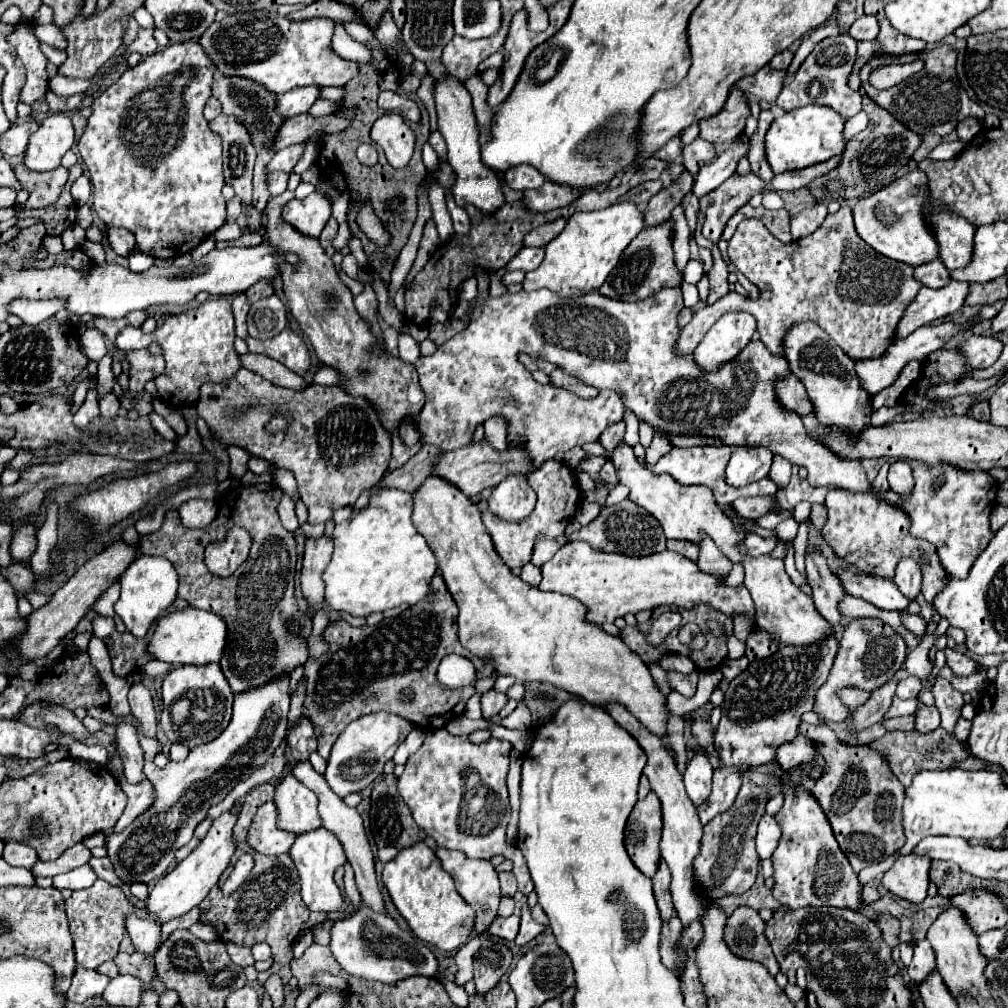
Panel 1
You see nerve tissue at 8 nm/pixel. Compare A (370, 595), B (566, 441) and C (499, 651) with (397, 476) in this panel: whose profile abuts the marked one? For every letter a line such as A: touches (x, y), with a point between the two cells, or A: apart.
A: touches (398, 488)
B: touches (433, 445)
C: touches (421, 484)

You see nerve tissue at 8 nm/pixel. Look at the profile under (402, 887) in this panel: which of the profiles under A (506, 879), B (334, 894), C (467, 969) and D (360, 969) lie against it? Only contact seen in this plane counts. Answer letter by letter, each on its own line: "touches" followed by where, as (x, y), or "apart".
A: apart
B: apart
C: touches (463, 945)
D: touches (419, 938)

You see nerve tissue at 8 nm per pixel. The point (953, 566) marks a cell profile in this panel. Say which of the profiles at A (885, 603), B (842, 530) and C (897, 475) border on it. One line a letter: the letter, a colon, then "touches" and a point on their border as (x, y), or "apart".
A: apart
B: touches (914, 535)
C: touches (911, 490)

